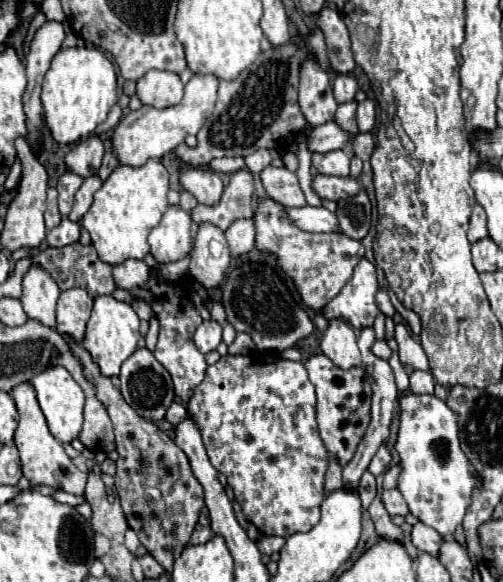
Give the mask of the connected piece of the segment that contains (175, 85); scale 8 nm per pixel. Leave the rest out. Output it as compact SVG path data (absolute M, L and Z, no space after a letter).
M149 70L141 80L137 80L137 98L153 108L169 108L181 102L183 84L177 74Z

